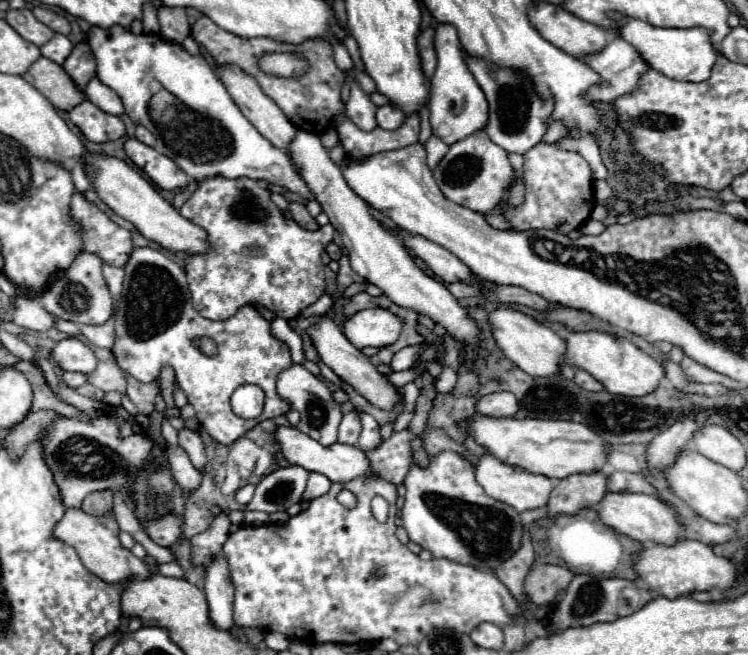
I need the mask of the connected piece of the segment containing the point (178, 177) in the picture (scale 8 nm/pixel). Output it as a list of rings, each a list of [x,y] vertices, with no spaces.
[[[128,139],[124,149],[126,155],[132,159],[132,163],[138,165],[160,189],[174,191],[188,185],[190,177],[182,169],[178,169],[178,165],[170,161],[170,157],[158,153],[156,149],[146,147],[138,139]]]

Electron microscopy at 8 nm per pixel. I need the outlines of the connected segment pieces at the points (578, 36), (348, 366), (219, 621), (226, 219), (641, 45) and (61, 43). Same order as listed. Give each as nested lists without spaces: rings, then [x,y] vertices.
[[[538,1],[530,9],[530,21],[546,41],[576,59],[600,53],[608,45],[608,33],[602,27],[586,23],[558,5]]]
[[[322,317],[316,325],[310,327],[310,337],[314,341],[314,347],[318,349],[320,359],[340,377],[344,379],[348,385],[352,385],[364,399],[368,399],[372,405],[384,409],[384,411],[392,411],[398,403],[402,403],[404,395],[402,391],[388,379],[388,375],[380,373],[378,367],[354,345],[350,345],[350,341],[344,337],[344,333],[338,329],[338,325],[326,317]]]
[[[222,555],[214,557],[206,567],[206,585],[204,593],[208,599],[210,619],[220,629],[230,629],[232,621],[232,601],[234,601],[234,585],[230,579],[230,571],[226,569],[226,561]]]
[[[214,177],[206,181],[198,181],[198,189],[194,195],[182,205],[180,213],[194,221],[196,225],[208,231],[208,239],[212,243],[212,251],[206,255],[188,255],[186,257],[186,275],[192,293],[192,303],[198,313],[206,319],[226,319],[232,317],[244,305],[260,305],[276,313],[282,319],[298,317],[306,307],[318,301],[318,297],[326,291],[326,279],[322,271],[320,253],[334,239],[332,225],[324,225],[318,231],[302,229],[294,219],[284,215],[270,199],[270,191],[260,187],[256,181],[248,177],[226,179]]]
[[[610,13],[610,17],[620,23],[618,37],[622,37],[630,45],[634,45],[652,69],[656,69],[676,81],[702,83],[702,81],[710,79],[710,73],[714,69],[714,61],[718,61],[720,51],[710,41],[708,29],[662,29],[662,27],[652,27],[644,21],[620,17],[616,13]]]
[[[56,33],[46,45],[40,47],[40,51],[42,51],[42,55],[44,55],[46,59],[62,65],[62,63],[66,61],[66,57],[72,53],[72,43],[70,43],[68,37]]]

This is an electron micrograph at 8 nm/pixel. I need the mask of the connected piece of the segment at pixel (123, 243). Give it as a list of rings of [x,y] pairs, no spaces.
[[[78,191],[72,197],[72,217],[84,227],[84,251],[100,255],[102,261],[110,265],[124,267],[132,253],[130,231],[110,221],[106,213],[102,213],[96,205],[88,203]]]

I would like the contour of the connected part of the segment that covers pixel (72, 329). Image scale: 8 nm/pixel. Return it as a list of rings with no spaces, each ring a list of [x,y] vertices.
[[[54,319],[54,327],[56,327],[58,331],[62,331],[62,333],[70,335],[70,337],[74,337],[74,335],[78,335],[78,333],[80,333],[80,327],[78,327],[76,323],[72,323],[72,321],[62,321],[62,319]]]

